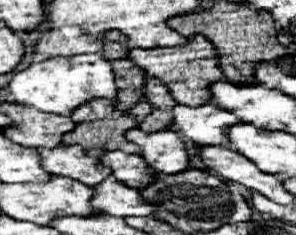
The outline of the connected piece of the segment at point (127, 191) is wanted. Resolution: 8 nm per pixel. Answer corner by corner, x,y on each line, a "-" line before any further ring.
109,175
107,179
103,179
99,185
93,187
93,197
91,197
91,207
99,213
105,215
113,215
113,217
129,217
129,215
151,215
153,205
147,205
141,197
139,191
133,187
127,187
123,183
119,183
113,175

